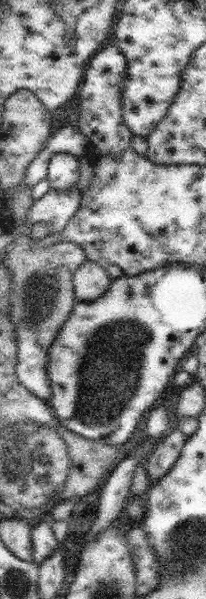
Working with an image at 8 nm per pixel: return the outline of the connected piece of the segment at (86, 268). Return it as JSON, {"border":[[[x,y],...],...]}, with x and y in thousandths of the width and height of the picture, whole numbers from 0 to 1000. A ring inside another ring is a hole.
{"border":[[[408,436],[354,461],[359,491],[374,503],[466,501],[534,481],[544,464],[485,437]]]}

